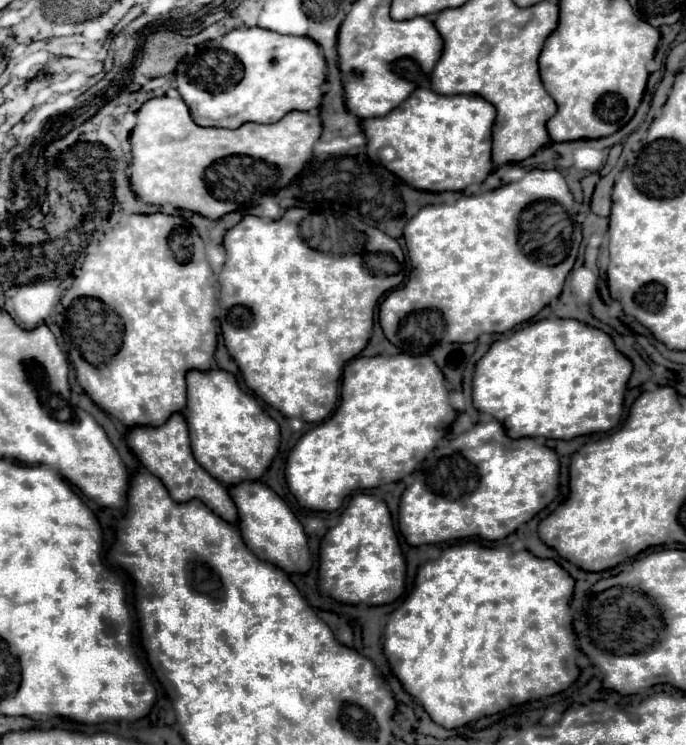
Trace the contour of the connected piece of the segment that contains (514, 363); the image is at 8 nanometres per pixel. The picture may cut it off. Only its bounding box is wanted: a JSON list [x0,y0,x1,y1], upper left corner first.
[473,317,633,439]

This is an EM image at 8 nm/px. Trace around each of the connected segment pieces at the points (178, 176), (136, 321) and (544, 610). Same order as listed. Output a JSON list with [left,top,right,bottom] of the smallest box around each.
[[129,89,323,221],[63,213,217,427],[383,541,579,729]]

